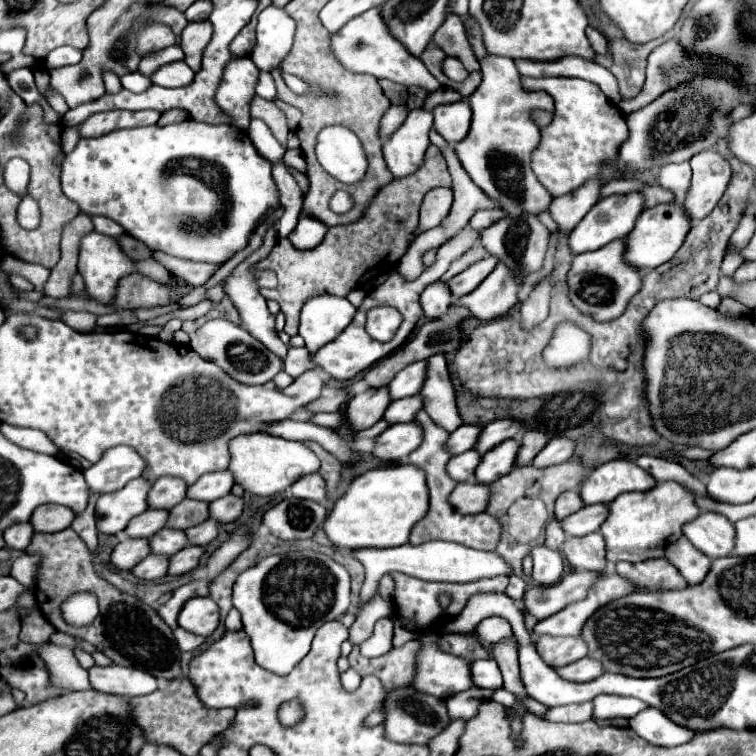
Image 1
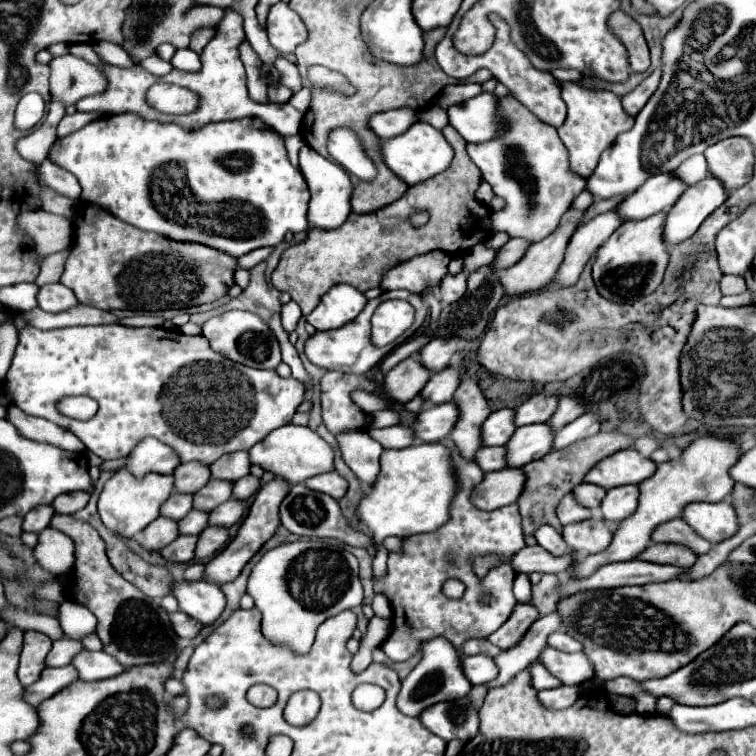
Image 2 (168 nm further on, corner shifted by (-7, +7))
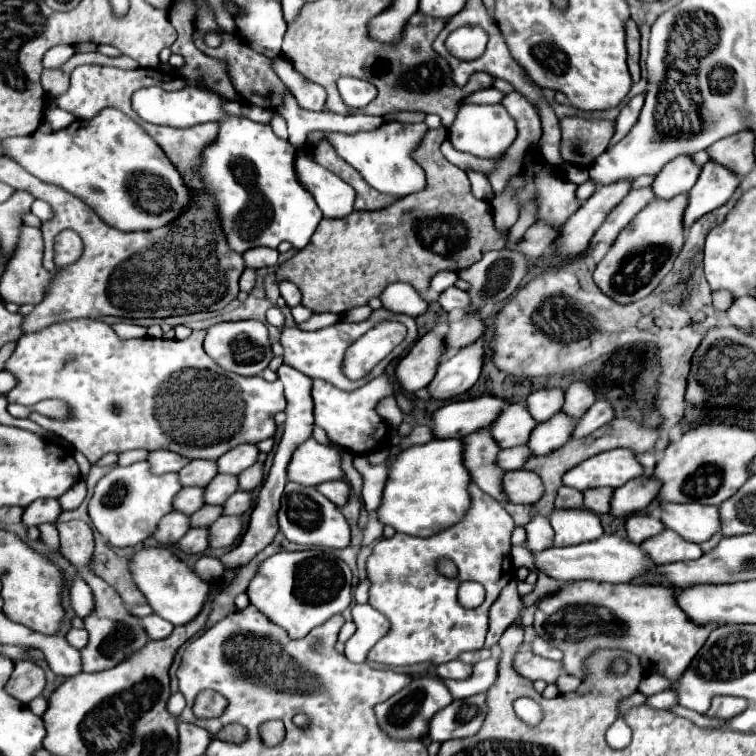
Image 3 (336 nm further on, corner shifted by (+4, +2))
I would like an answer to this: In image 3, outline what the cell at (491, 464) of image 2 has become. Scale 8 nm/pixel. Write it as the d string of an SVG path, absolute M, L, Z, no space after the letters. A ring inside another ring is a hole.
M515 446L515 448L507 448L507 450L501 450L497 454L497 466L503 468L503 470L517 470L525 464L525 460L531 456L529 448L525 446Z

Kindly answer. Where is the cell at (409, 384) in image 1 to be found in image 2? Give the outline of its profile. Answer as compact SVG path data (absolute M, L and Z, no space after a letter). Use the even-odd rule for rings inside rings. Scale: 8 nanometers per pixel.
M436 337L420 351L420 361L430 371L446 369L458 349L460 349L458 337Z

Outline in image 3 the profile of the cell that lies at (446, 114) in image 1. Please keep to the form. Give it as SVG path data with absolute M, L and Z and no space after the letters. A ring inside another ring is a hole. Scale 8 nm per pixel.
M463 104L457 110L457 116L453 124L449 126L449 142L455 150L475 154L479 158L493 158L501 156L517 138L515 120L507 114L507 110L501 104L491 106L479 106L479 104Z

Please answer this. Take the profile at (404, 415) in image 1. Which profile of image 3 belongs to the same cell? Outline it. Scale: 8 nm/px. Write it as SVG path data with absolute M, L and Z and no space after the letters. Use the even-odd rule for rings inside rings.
M477 340L467 348L461 348L451 358L443 360L431 380L429 394L435 400L449 400L467 392L479 378L483 366L483 342Z

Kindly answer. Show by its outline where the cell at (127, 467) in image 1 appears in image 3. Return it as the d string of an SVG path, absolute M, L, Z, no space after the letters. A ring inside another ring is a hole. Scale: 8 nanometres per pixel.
M155 450L149 452L147 464L151 474L165 474L165 472L179 472L189 460L181 458L179 454L173 454L169 450Z

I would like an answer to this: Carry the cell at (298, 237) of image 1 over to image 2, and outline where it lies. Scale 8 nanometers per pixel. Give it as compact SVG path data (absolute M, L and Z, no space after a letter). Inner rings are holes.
M304 145L300 149L300 171L302 171L302 175L308 183L310 195L312 195L310 211L308 211L308 219L312 221L312 225L320 227L320 229L336 229L338 225L342 225L348 219L348 215L352 213L350 199L352 199L354 187L350 183L348 173L338 163L316 153L310 145Z

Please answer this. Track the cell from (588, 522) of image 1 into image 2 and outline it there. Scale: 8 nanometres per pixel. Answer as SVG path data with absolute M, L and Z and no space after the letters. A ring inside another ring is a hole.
M638 485L614 487L606 493L600 505L600 517L608 523L618 523L624 517L630 517L636 511L636 497L640 495Z

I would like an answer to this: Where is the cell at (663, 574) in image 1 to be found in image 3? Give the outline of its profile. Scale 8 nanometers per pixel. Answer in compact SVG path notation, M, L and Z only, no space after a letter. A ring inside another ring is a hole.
M665 530L665 534L657 538L649 538L641 544L641 550L659 566L681 560L697 560L701 558L701 548L677 536L673 530Z

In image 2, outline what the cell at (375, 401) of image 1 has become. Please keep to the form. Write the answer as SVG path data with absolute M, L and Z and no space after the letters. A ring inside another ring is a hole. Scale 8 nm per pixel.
M408 357L390 369L384 381L384 393L398 403L408 403L420 393L420 389L424 389L430 377L432 373L424 369L416 357Z

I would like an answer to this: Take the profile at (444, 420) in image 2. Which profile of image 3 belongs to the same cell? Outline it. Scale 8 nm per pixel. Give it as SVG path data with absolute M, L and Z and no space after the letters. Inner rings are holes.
M481 396L475 400L451 402L433 414L433 436L435 438L463 438L483 426L491 426L497 412L505 408L505 400L495 396Z

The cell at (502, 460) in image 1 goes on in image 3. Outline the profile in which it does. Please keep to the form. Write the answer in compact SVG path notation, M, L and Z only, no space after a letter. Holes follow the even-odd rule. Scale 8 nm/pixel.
M557 412L553 418L533 428L533 434L527 440L527 448L533 452L533 456L543 456L561 448L569 440L569 430L573 430L573 422L575 420L567 414Z

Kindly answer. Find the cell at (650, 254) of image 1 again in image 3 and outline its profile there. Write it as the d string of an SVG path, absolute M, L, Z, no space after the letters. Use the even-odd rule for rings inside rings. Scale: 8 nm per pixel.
M707 162L701 168L701 174L695 186L687 194L689 204L683 212L683 226L689 228L703 214L723 206L731 198L737 186L739 186L737 176L733 176L727 168L715 162Z

